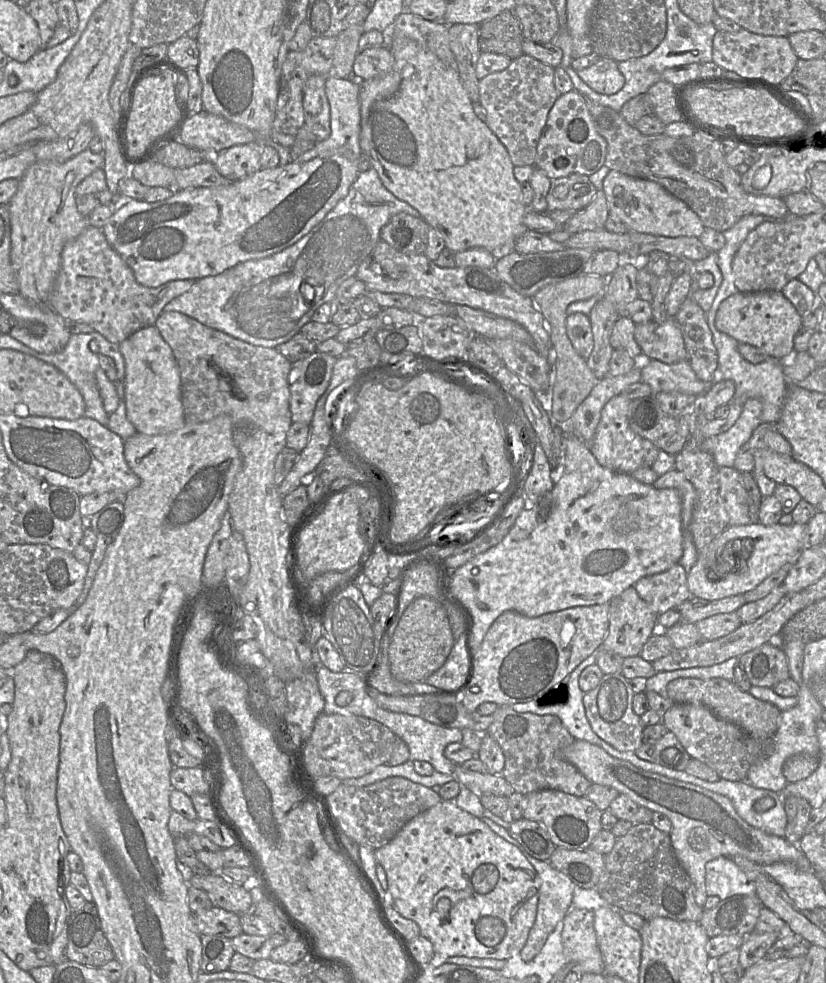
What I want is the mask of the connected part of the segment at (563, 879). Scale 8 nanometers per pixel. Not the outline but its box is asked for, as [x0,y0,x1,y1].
[480,817,576,961]

